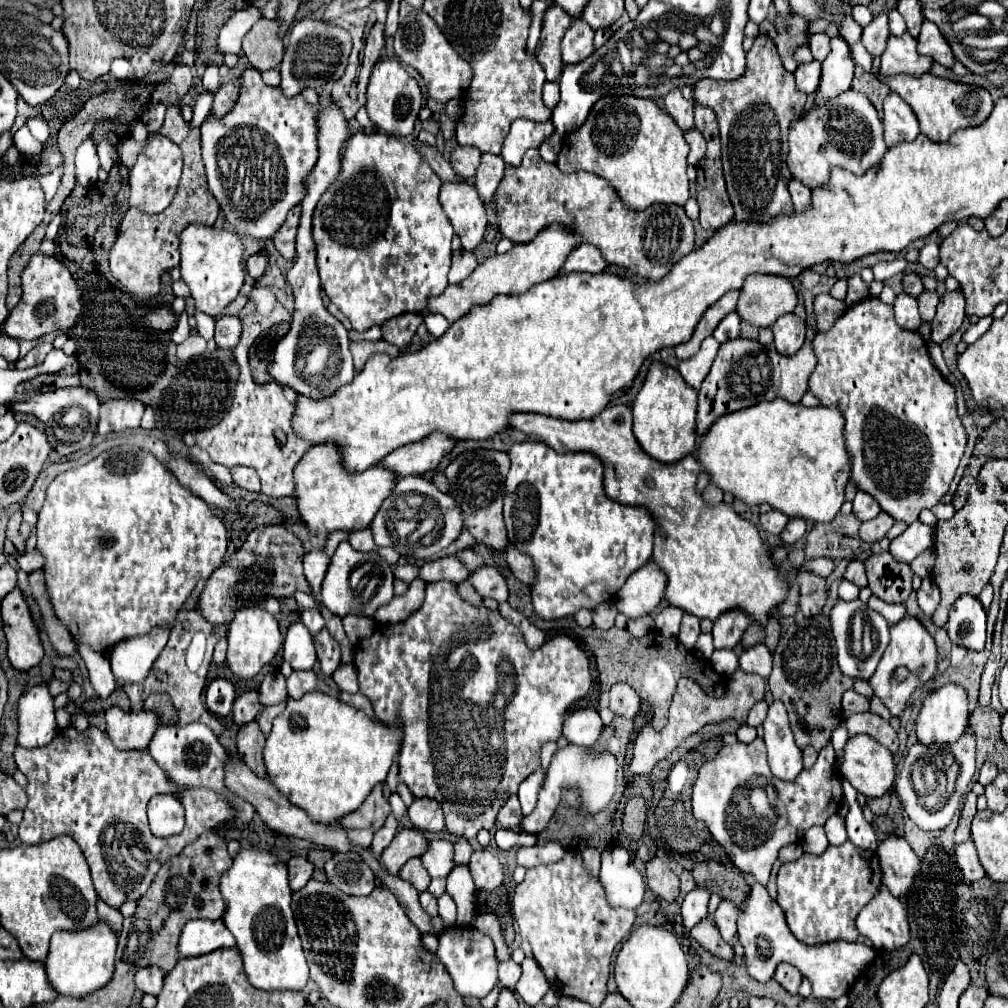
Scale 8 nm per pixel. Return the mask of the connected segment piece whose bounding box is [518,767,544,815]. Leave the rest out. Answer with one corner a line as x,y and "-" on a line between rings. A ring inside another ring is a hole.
536,769
528,779
524,779
524,783
520,785
518,797
520,797
520,805
522,805
522,813
528,815
534,811
536,803
538,803
538,791
544,783
544,769

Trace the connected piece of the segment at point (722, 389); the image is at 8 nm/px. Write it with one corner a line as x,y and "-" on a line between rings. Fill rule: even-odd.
732,339
720,345
718,357
706,375
700,391
698,391
698,413
696,413
696,431
704,435
710,425
724,413
740,411
752,407
762,401
786,399
788,403
798,403
808,389
808,377
816,367
816,357
806,341
804,347
792,355
780,355
776,349
760,345
752,339

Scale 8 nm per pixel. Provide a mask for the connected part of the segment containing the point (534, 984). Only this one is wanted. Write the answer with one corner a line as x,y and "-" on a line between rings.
526,957
521,964
521,969
522,981
516,987
518,997
521,997
528,1005
536,1005
548,993
550,983
544,977
540,965
533,958

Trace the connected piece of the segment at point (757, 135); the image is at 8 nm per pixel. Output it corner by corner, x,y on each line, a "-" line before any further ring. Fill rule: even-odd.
758,35
752,49
746,53
746,71
740,79
734,81
712,81
700,79
694,89
694,99
714,109
720,125
722,137
722,165
728,195
734,207
736,223
764,223
772,221
778,215
792,215
792,199
788,195
788,179
792,179
786,157
788,157
788,127
794,119
800,119
806,107
806,93
796,89
794,75
784,71
780,55
776,55
776,45
770,37

